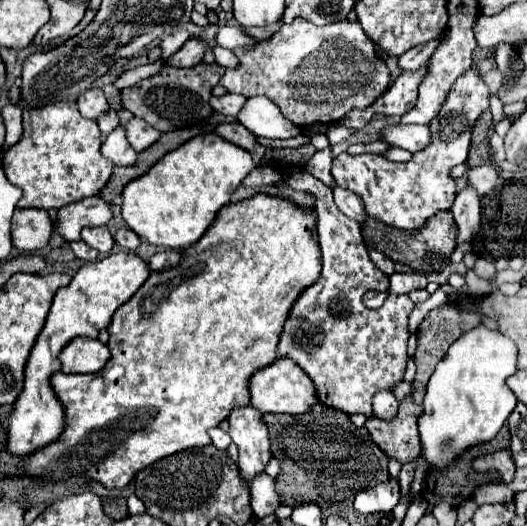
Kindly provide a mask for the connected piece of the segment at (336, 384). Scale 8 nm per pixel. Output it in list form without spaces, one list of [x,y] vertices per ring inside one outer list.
[[[295,169],[289,175],[285,175],[285,181],[291,185],[291,189],[309,193],[315,199],[313,211],[317,213],[317,233],[323,253],[323,269],[319,279],[313,285],[309,285],[305,291],[301,291],[301,295],[293,303],[289,317],[283,325],[283,333],[277,345],[277,355],[293,359],[309,375],[309,379],[315,383],[317,399],[325,407],[331,407],[333,411],[341,411],[345,415],[361,413],[365,417],[373,417],[373,395],[377,391],[391,391],[397,383],[403,381],[405,365],[407,365],[407,339],[409,339],[407,319],[415,305],[407,295],[389,295],[379,309],[367,309],[361,301],[363,295],[367,291],[387,291],[389,277],[381,273],[369,259],[369,251],[365,249],[361,237],[361,225],[349,219],[347,215],[341,215],[341,211],[333,201],[333,191],[325,183],[315,179],[309,171]]]

